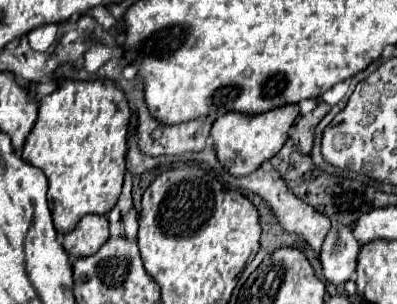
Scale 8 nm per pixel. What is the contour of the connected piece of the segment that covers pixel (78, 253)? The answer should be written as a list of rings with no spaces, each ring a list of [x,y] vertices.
[[[88,214],[80,220],[80,224],[64,236],[64,248],[70,260],[86,258],[96,254],[110,238],[108,218],[98,214]]]

